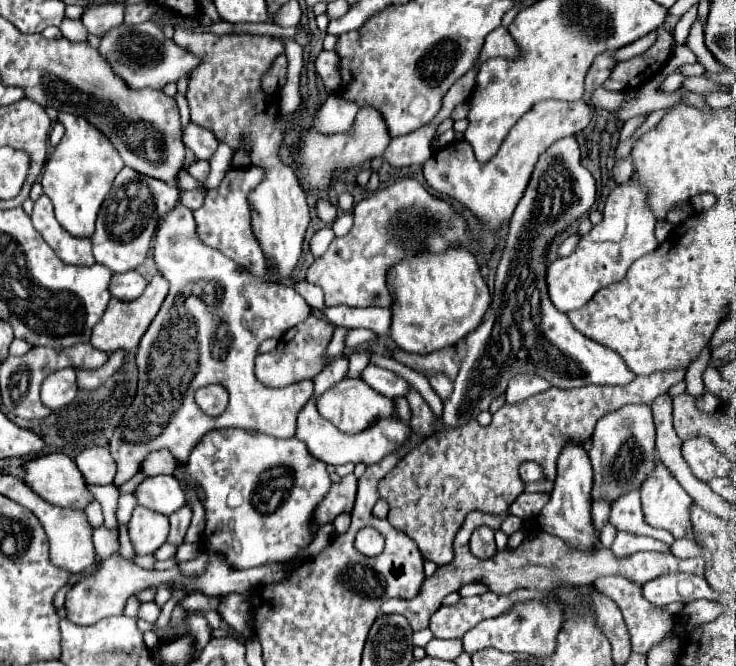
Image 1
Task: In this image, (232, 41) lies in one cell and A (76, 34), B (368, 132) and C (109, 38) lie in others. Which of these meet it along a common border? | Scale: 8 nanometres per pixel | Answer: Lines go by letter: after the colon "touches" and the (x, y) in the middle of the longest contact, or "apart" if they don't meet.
A: apart
B: touches (300, 184)
C: touches (192, 52)

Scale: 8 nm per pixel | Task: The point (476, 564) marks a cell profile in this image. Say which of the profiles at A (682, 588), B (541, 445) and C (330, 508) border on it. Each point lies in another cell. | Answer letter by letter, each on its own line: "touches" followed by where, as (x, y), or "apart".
A: touches (674, 572)
B: touches (461, 526)
C: apart

